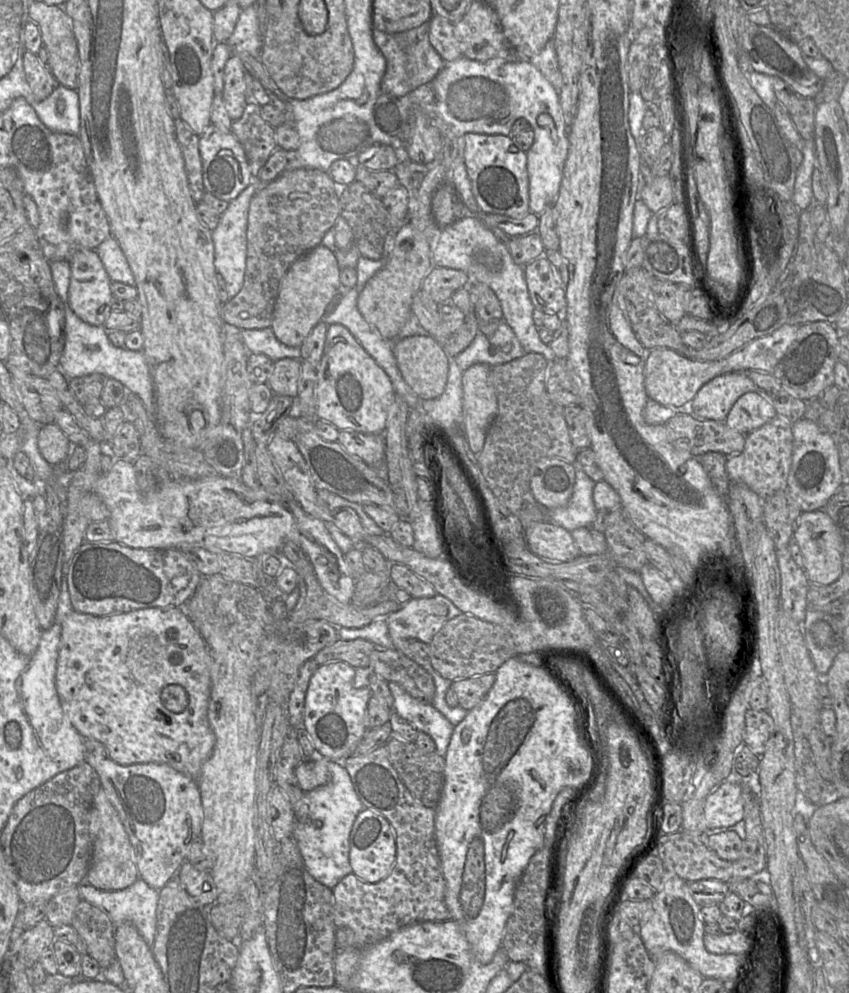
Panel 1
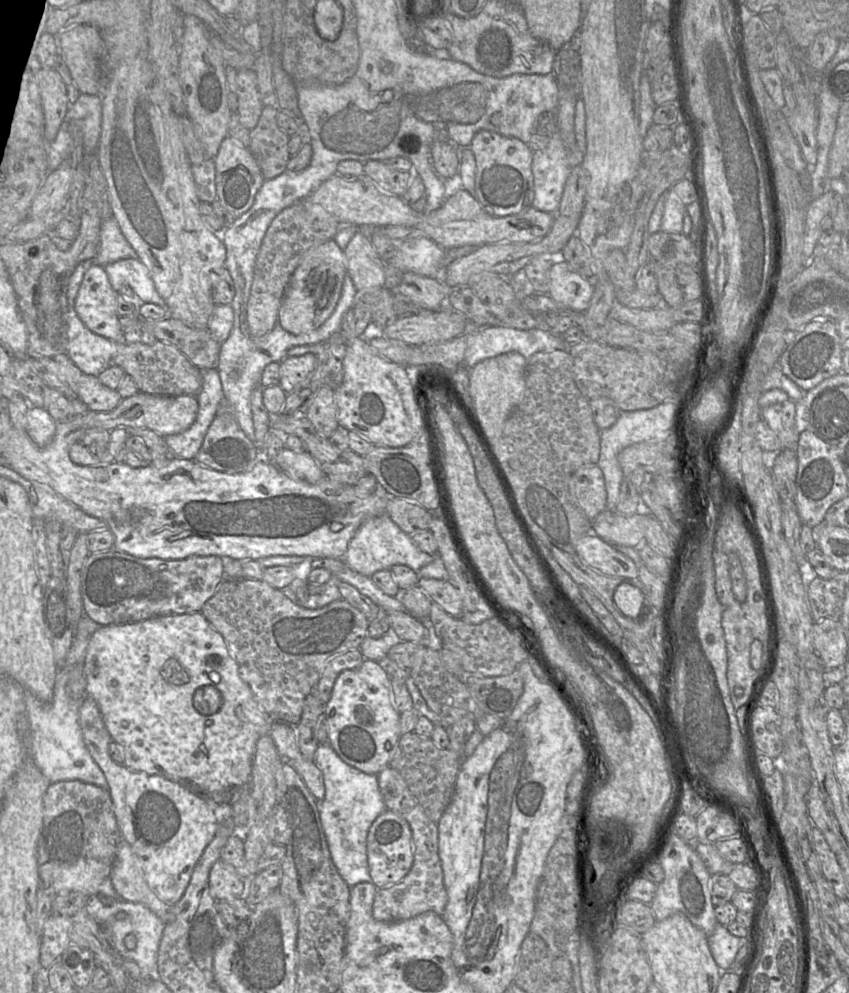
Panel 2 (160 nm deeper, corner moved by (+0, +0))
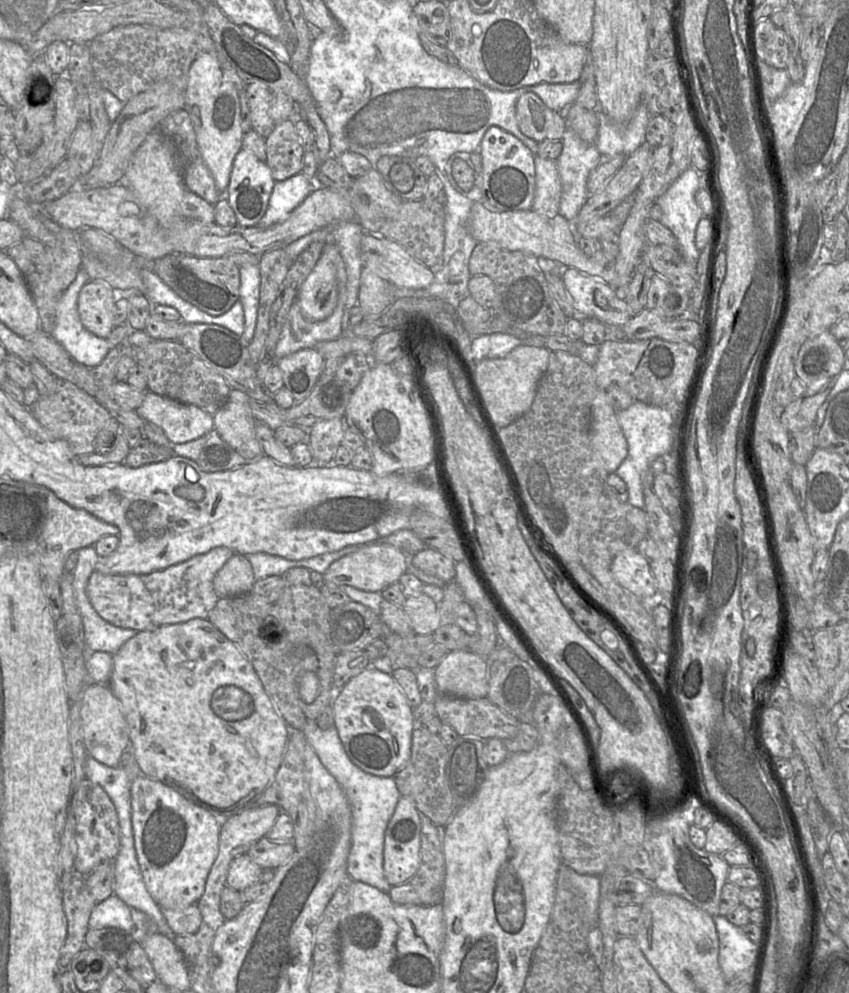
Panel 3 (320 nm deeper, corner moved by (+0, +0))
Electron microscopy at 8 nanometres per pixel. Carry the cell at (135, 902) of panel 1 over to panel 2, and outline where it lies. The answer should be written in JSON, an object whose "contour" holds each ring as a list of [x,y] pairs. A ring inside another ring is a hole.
{"contour":[[[92,895],[88,898],[85,909],[99,926],[107,928],[114,948],[123,959],[135,962],[144,976],[156,976],[158,950],[165,923],[154,912],[140,903],[126,900],[115,901],[98,895]],[[127,933],[136,938],[136,946],[133,949],[128,949],[124,944]]]}

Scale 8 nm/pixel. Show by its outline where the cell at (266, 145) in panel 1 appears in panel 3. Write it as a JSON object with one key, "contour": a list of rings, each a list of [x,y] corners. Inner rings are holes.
{"contour":[[[287,119],[275,124],[272,132],[265,138],[265,145],[267,155],[265,163],[275,181],[282,181],[302,172],[305,150],[296,133],[294,119]]]}

